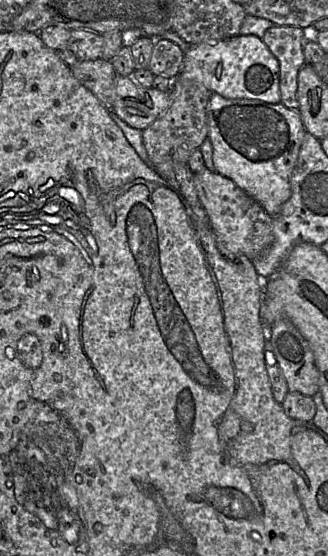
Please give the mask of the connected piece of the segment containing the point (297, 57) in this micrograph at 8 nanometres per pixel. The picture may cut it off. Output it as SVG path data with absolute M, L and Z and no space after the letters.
M274 25L268 28L261 38L279 61L281 103L292 110L299 109L298 72L304 65L303 45L311 36L309 33L301 27Z

